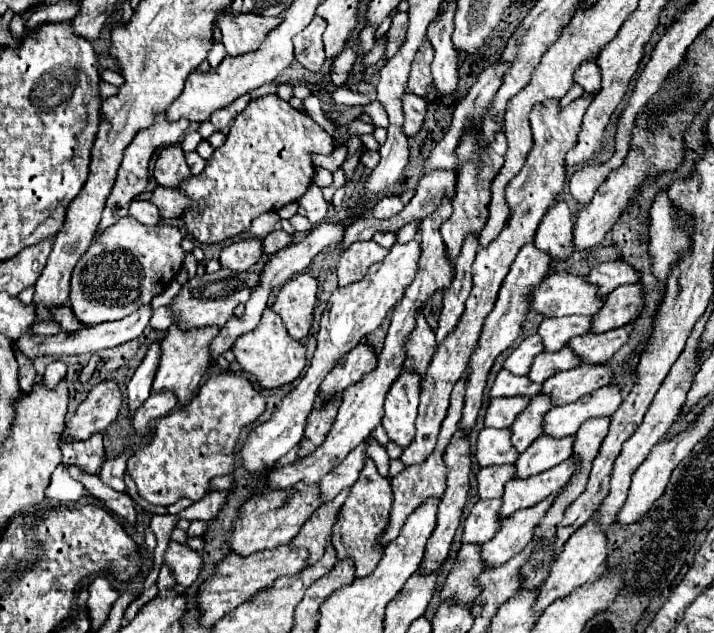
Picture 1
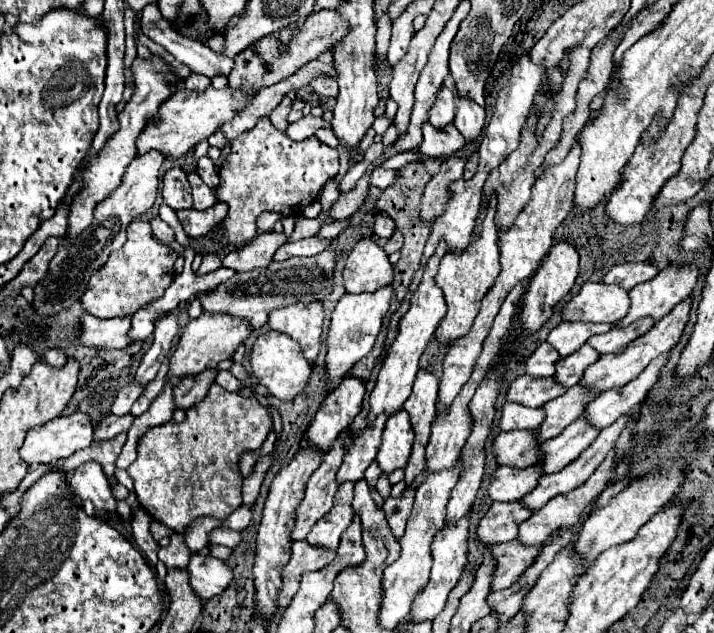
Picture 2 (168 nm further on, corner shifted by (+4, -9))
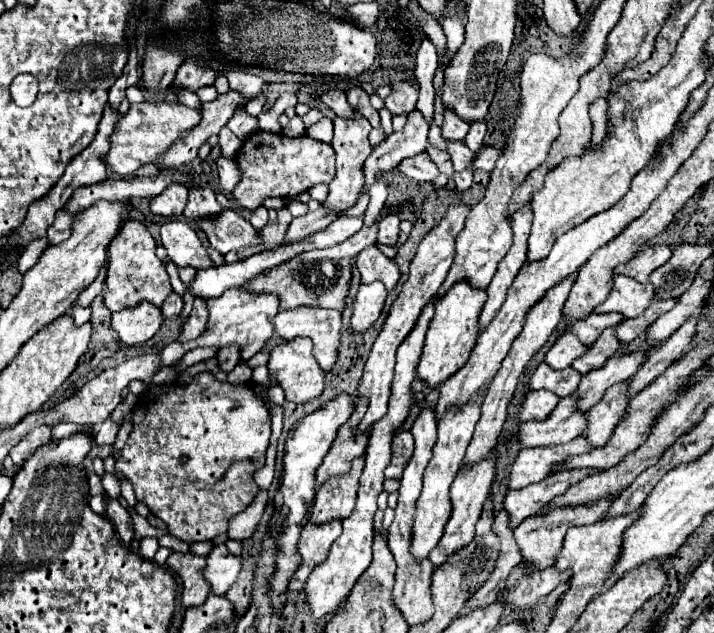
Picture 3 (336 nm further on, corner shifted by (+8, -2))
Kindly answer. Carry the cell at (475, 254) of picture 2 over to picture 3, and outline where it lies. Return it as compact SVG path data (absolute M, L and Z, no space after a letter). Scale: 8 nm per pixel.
M456 284L446 296L436 300L436 316L428 330L428 340L418 364L420 380L430 388L440 388L452 374L456 374L466 362L478 340L478 316L482 312L486 292L476 292L468 284Z

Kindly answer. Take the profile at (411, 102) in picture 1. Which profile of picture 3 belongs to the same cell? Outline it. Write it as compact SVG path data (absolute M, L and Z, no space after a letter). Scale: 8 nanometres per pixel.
M448 142L448 154L452 156L452 164L454 164L454 172L462 172L462 170L474 170L472 162L476 160L476 154L466 146L466 144L456 144L456 142Z

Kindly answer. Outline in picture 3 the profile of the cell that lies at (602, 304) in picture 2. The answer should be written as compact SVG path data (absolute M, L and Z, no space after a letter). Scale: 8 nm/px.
M616 274L614 288L604 304L596 308L596 312L618 312L626 318L640 316L656 298L656 290L652 284L640 284L634 278Z

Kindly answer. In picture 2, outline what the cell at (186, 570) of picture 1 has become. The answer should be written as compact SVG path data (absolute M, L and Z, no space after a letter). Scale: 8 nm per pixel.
M200 553L192 555L186 571L190 573L192 589L204 601L218 595L228 587L228 583L232 583L230 567L224 561L210 555L208 557Z

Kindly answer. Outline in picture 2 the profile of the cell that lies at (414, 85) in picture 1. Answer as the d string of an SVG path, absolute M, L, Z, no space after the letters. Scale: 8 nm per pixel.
M442 85L436 93L436 101L428 111L428 121L436 127L444 127L448 123L452 123L452 115L454 115L454 107L456 107L456 97L454 93Z

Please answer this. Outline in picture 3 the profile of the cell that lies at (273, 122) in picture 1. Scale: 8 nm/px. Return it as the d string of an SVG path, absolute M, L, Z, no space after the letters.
M258 130L248 140L244 140L242 152L236 156L238 166L242 168L242 180L234 188L234 202L254 212L266 198L298 198L302 192L310 190L314 184L330 184L336 168L334 168L334 148L330 144L312 140L308 136L286 138L282 134L268 134Z

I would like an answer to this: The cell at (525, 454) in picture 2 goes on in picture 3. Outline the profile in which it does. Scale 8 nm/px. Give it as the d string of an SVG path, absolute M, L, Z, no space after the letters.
M578 394L562 398L556 410L542 422L520 424L520 444L526 448L552 446L584 434L586 412L578 408Z

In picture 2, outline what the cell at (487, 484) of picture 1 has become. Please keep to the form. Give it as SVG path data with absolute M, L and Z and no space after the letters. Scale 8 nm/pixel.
M498 467L490 479L488 495L492 501L518 501L528 491L532 491L538 483L536 471L532 467L528 469L512 469L512 467Z

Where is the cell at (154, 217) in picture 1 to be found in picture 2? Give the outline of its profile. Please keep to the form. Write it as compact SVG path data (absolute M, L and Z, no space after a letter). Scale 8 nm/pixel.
M154 217L152 221L150 221L150 227L152 227L152 233L154 233L154 237L158 239L158 241L162 241L162 243L172 243L174 241L174 231L172 231L172 227L166 223L166 221L162 221L160 217Z

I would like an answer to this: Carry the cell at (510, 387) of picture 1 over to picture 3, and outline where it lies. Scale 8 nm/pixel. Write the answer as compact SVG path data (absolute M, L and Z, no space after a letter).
M540 364L538 370L532 374L530 378L530 388L532 390L550 390L560 398L570 396L572 392L576 392L578 384L582 380L582 374L576 372L574 368L566 368L566 370L554 370L548 364Z

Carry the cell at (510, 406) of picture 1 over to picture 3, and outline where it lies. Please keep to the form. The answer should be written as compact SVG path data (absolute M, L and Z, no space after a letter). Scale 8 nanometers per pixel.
M536 390L536 392L530 392L522 404L522 410L520 410L520 420L522 422L528 422L528 420L546 420L552 410L556 408L558 404L558 396L548 392L548 390Z

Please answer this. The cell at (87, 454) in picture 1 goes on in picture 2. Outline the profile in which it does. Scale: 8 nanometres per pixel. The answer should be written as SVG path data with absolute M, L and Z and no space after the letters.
M88 461L72 473L66 473L66 483L70 489L76 491L80 499L92 501L98 511L116 509L116 499L110 493L110 485L100 463Z

